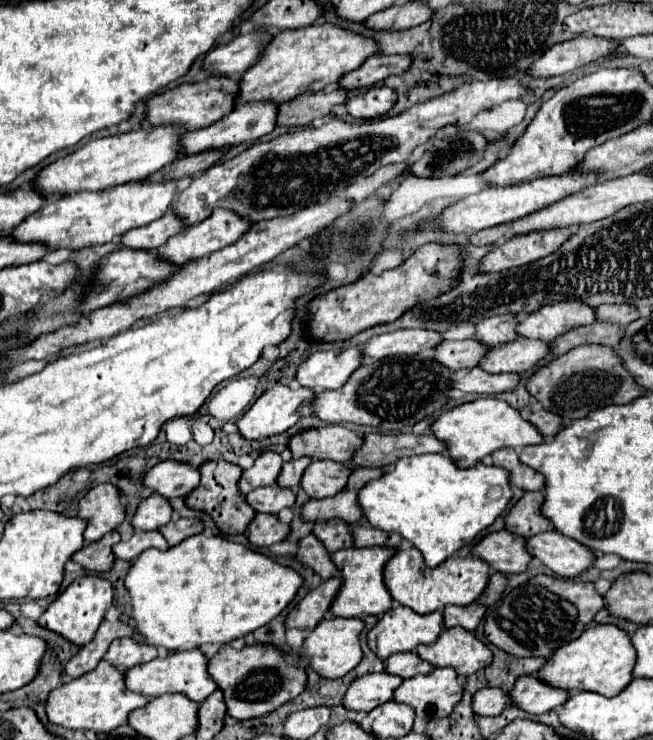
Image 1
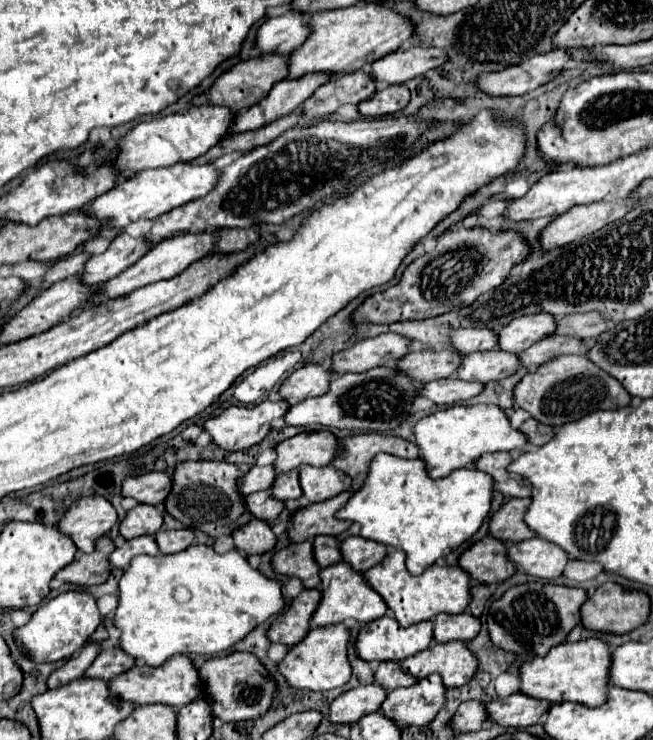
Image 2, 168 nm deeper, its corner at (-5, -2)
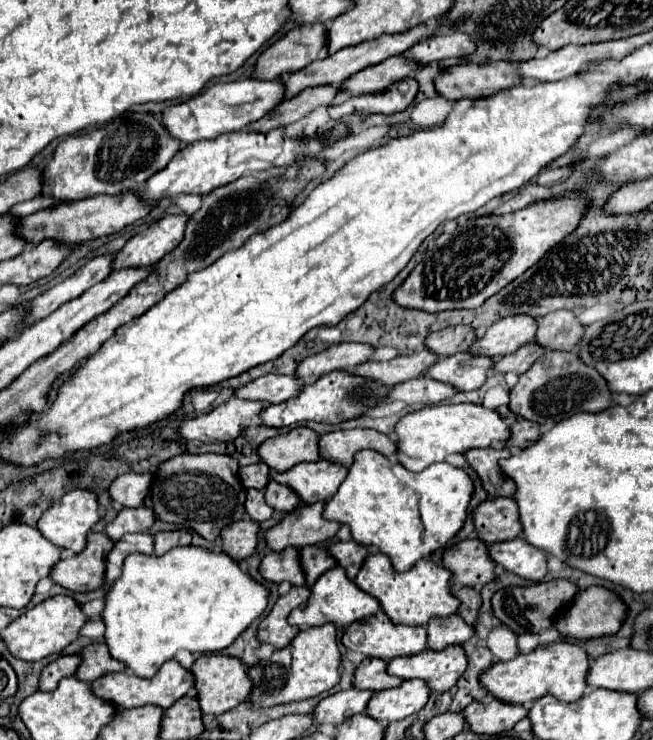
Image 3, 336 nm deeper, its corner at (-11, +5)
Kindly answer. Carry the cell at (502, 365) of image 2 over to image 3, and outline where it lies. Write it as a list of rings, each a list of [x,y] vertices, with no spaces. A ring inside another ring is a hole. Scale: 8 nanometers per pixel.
[[[456,353],[452,357],[442,357],[434,367],[428,369],[428,377],[454,385],[458,391],[474,391],[486,383],[492,371],[492,357],[472,357],[472,353]]]

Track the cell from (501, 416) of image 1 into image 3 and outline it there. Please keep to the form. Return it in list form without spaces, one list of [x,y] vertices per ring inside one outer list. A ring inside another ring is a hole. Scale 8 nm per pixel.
[[[478,403],[458,405],[434,405],[420,411],[408,413],[396,425],[398,433],[398,461],[410,471],[424,471],[428,465],[444,461],[448,455],[466,453],[474,447],[490,447],[492,443],[502,445],[508,441],[510,427],[504,423],[496,409]]]

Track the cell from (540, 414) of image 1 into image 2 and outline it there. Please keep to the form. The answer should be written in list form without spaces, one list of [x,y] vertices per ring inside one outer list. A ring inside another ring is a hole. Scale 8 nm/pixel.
[[[532,418],[526,420],[518,430],[526,436],[528,444],[532,444],[532,446],[544,446],[544,444],[550,442],[552,436],[554,436],[554,430],[552,430],[550,426],[538,424],[538,422],[534,422]]]

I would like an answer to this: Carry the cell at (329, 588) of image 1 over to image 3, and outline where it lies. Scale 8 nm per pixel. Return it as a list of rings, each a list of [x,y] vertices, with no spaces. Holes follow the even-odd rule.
[[[304,585],[292,587],[288,595],[282,595],[272,607],[270,615],[258,625],[258,639],[262,643],[272,643],[276,649],[286,647],[292,641],[292,637],[300,633],[300,627],[288,625],[288,615],[292,613],[292,609],[304,605],[308,597],[310,597],[310,589]]]

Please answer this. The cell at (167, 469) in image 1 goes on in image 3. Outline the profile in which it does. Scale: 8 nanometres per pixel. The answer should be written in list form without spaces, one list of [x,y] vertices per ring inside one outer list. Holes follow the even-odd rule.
[[[126,473],[112,481],[110,495],[124,507],[140,507],[148,497],[148,489],[154,481],[154,473]]]

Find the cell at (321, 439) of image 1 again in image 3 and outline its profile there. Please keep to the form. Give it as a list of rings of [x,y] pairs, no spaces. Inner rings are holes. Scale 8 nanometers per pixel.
[[[296,427],[284,437],[266,439],[258,447],[258,455],[270,469],[286,471],[302,461],[318,461],[318,439],[310,427]]]

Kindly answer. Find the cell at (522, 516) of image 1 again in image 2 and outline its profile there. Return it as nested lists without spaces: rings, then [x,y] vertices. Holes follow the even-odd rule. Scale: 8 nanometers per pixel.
[[[512,498],[504,502],[500,510],[490,516],[488,534],[504,544],[522,542],[522,540],[532,538],[534,532],[530,532],[530,528],[526,528],[522,520],[528,506],[530,506],[530,498]]]

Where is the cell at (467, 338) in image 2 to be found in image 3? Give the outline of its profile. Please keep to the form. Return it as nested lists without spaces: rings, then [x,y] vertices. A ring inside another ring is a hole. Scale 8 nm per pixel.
[[[454,325],[430,333],[426,345],[440,357],[448,357],[460,351],[468,351],[472,341],[476,341],[476,331],[470,325]]]

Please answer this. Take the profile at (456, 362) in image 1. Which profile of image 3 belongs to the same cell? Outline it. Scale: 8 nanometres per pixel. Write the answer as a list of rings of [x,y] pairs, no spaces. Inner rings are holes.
[[[422,349],[418,353],[400,355],[390,361],[378,361],[378,363],[368,361],[360,365],[354,373],[392,387],[396,383],[404,383],[408,379],[416,379],[424,375],[424,369],[430,369],[438,359],[440,357],[436,357],[434,353],[428,353],[428,349]]]

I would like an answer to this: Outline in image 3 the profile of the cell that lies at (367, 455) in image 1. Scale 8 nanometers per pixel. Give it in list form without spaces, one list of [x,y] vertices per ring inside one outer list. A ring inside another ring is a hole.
[[[346,429],[332,431],[320,437],[320,459],[340,463],[344,467],[352,465],[352,457],[362,449],[374,449],[392,457],[396,453],[396,441],[376,429]]]

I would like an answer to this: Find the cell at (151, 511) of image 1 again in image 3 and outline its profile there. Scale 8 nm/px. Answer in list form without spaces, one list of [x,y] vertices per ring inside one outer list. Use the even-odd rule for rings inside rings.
[[[146,505],[136,507],[136,509],[128,509],[124,507],[116,519],[112,523],[106,525],[106,535],[112,541],[120,541],[120,537],[124,537],[126,533],[138,533],[138,531],[148,531],[156,521],[156,515],[152,513],[152,509],[148,509]]]

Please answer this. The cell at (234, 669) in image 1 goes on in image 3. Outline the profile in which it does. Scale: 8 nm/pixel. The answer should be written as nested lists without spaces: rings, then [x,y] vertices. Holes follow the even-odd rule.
[[[208,655],[196,659],[196,663],[190,669],[196,679],[198,689],[198,701],[204,715],[222,715],[236,705],[248,701],[252,693],[252,677],[248,677],[248,667],[244,661],[228,655]]]

